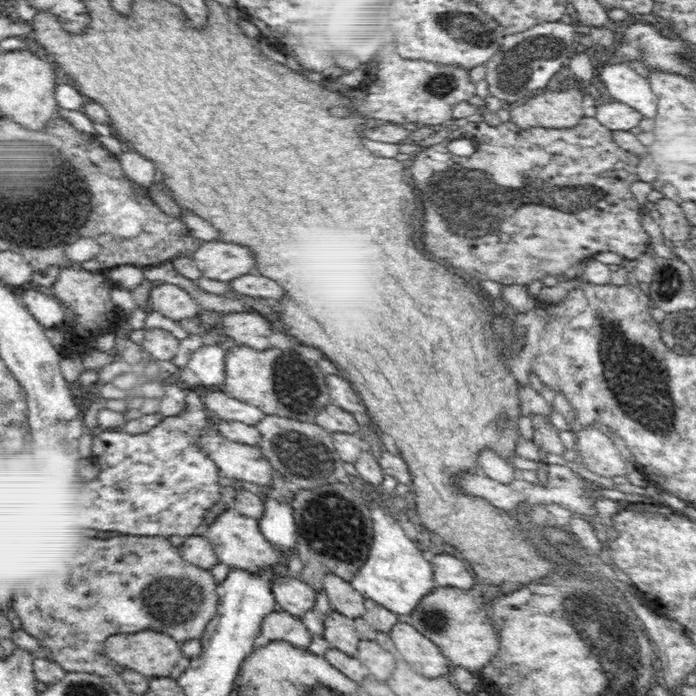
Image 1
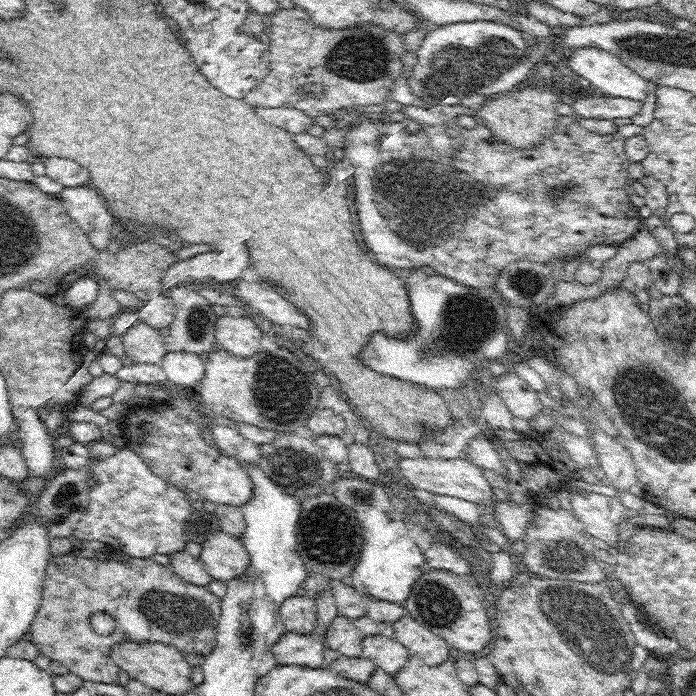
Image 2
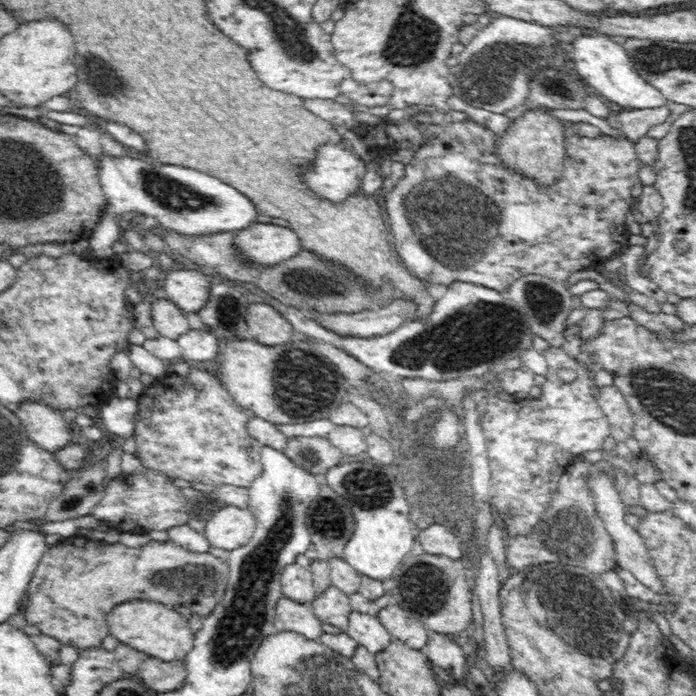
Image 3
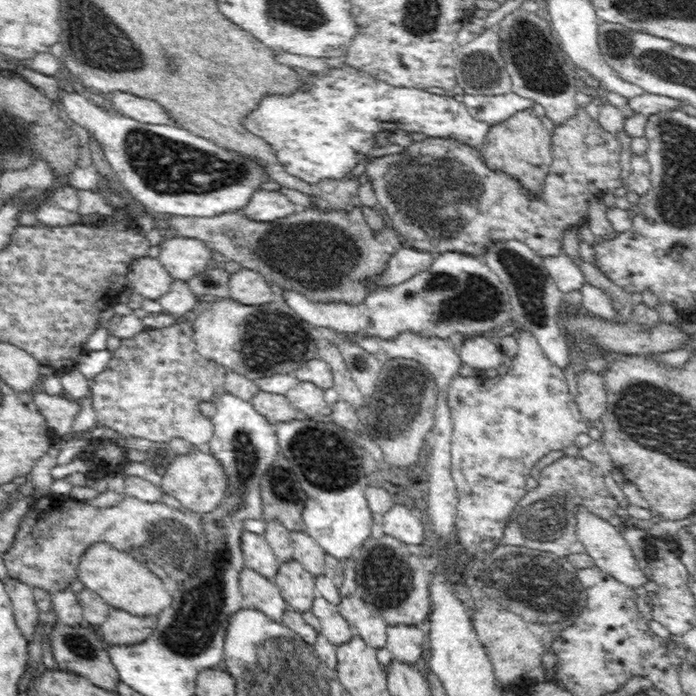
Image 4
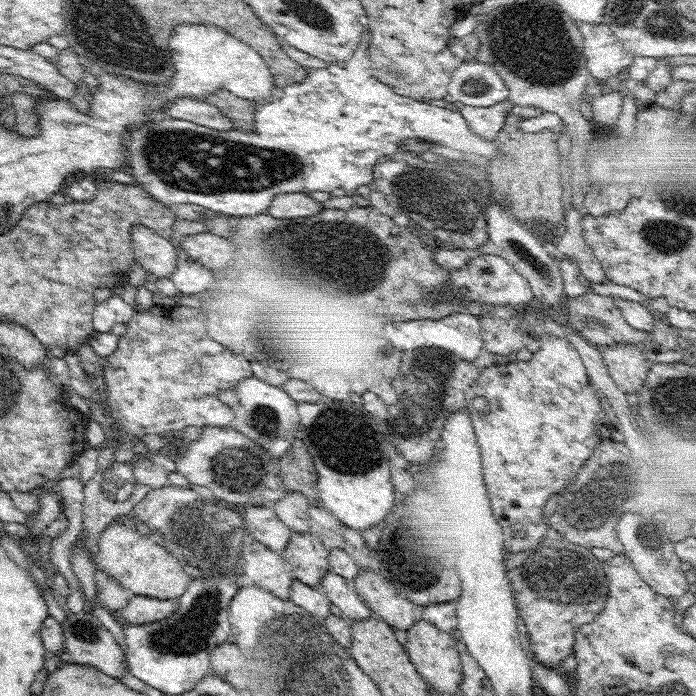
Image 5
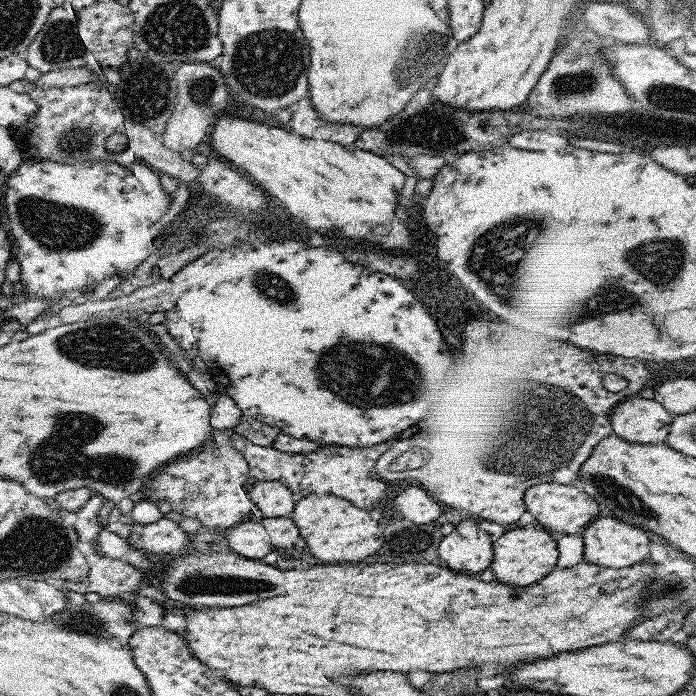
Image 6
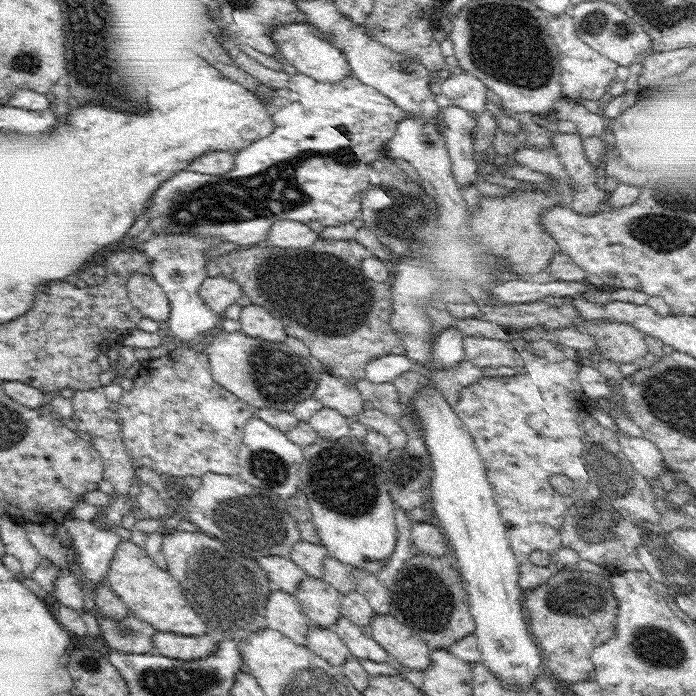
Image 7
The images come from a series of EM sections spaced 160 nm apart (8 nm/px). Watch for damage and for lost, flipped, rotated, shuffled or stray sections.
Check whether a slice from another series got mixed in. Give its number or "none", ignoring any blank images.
6

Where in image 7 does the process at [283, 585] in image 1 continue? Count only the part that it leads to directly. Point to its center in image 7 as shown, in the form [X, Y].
[284, 573]

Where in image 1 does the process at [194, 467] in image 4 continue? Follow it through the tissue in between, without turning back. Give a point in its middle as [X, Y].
[239, 542]

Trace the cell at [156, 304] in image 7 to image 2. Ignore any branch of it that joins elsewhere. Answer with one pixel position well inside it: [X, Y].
[143, 343]

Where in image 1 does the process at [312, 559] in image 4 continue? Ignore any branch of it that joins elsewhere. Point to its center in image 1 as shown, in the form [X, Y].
[345, 599]

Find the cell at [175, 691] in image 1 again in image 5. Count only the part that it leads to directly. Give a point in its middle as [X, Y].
[140, 609]

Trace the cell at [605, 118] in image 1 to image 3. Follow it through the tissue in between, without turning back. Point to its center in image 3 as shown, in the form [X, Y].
[636, 124]

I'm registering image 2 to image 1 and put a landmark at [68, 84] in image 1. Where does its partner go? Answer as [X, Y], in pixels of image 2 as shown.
[19, 143]

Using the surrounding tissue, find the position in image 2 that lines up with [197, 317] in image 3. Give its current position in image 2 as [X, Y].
[170, 329]

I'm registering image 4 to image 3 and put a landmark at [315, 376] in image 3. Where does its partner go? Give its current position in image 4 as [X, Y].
[286, 340]

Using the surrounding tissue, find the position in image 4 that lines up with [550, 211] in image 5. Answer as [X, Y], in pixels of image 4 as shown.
[536, 216]

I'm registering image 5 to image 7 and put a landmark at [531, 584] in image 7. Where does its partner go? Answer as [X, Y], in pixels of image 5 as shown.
[513, 551]

